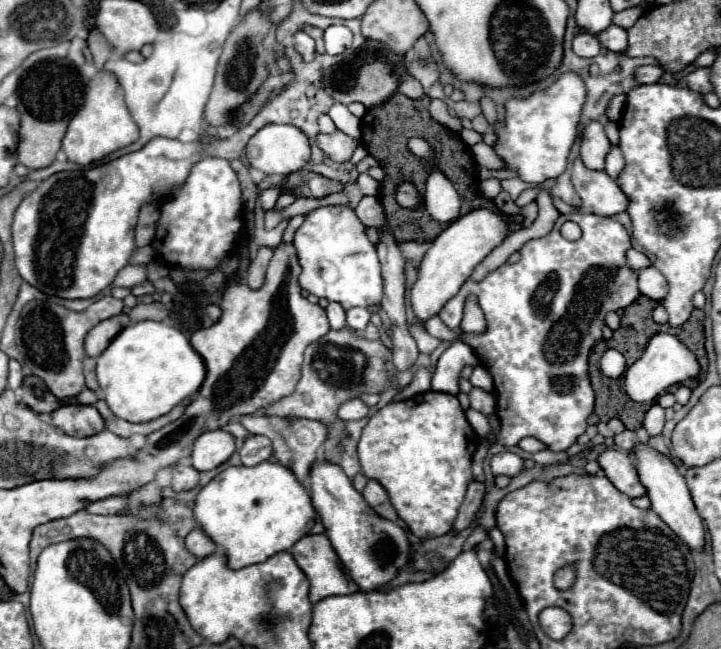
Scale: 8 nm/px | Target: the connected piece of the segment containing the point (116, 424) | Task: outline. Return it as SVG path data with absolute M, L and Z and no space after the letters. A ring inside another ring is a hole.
M98 400L94 406L96 406L96 410L100 412L100 416L104 418L106 428L108 428L108 430L112 430L112 432L114 432L114 434L118 434L118 436L124 436L124 438L128 438L128 436L132 436L132 434L144 434L144 436L148 436L150 432L160 430L160 428L162 428L162 426L166 426L168 422L172 422L172 420L180 418L180 414L182 414L182 406L176 406L170 414L160 416L160 418L152 420L152 422L132 424L132 422L128 422L128 420L116 418L116 416L110 412L110 408L106 406L106 402L104 402L104 400Z

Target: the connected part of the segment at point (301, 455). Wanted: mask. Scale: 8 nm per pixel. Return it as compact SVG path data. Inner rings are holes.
M240 416L238 418L242 422L242 426L250 432L250 434L262 434L268 436L274 444L274 456L280 460L282 466L286 466L288 470L294 472L294 476L304 484L308 480L310 474L310 466L316 462L316 450L318 446L326 440L326 432L328 426L324 422L316 422L316 420L304 420L304 418L256 418L256 416Z

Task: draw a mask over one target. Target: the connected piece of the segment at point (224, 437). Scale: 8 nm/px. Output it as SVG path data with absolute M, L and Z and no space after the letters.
M212 430L204 432L194 440L192 448L192 466L200 472L204 470L214 470L222 462L226 462L232 452L236 450L234 446L234 436L224 432L224 430Z

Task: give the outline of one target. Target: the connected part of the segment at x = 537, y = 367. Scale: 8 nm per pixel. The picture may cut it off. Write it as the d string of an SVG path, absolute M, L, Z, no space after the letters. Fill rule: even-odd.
M570 214L570 216L560 216L558 222L556 222L556 226L554 226L554 230L552 230L548 236L528 240L528 242L518 250L518 252L520 252L520 260L518 260L518 262L514 262L514 264L504 264L504 266L492 270L482 282L472 282L472 280L468 280L468 282L460 288L460 292L442 308L442 312L440 312L442 322L444 322L448 328L458 330L458 326L460 326L460 322L462 322L462 316L464 316L464 302L466 302L466 300L470 298L470 294L472 294L472 296L478 298L478 306L482 308L482 312L484 312L484 316L486 316L486 320L488 320L488 330L486 330L484 334L462 336L460 340L464 340L466 344L470 344L470 346L474 348L476 356L480 358L480 362L488 368L488 372L490 372L492 378L494 378L496 410L498 410L496 414L498 414L500 424L502 424L500 434L498 434L498 440L496 440L498 444L510 448L510 446L516 446L522 438L534 436L534 438L542 440L544 444L548 444L552 452L560 452L560 450L568 450L568 448L578 440L578 436L584 434L584 430L586 430L586 426L588 426L588 424L586 424L586 418L594 412L594 390L592 390L592 386L590 386L590 376L588 376L588 354L590 354L594 342L602 340L604 314L610 312L610 310L626 308L626 306L630 306L630 304L640 296L636 272L626 266L626 250L628 250L628 248L630 248L630 234L626 232L626 228L624 228L620 222L616 222L616 220L612 220L612 218L602 218L602 216L596 216L596 214ZM566 220L572 220L572 222L576 222L576 224L582 228L580 240L570 242L570 240L562 238L560 226L562 226Z

